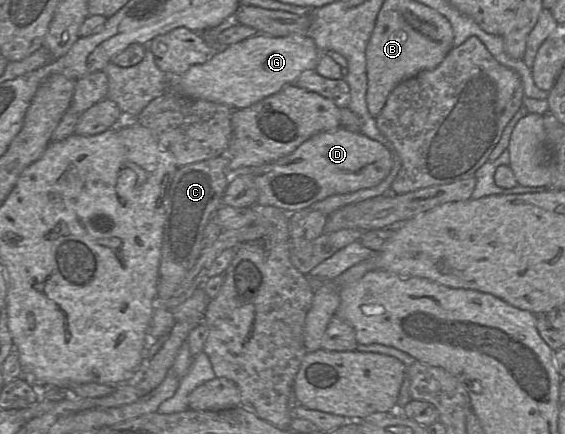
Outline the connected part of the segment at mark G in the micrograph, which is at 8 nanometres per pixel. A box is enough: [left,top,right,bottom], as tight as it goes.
[166,34,321,109]

